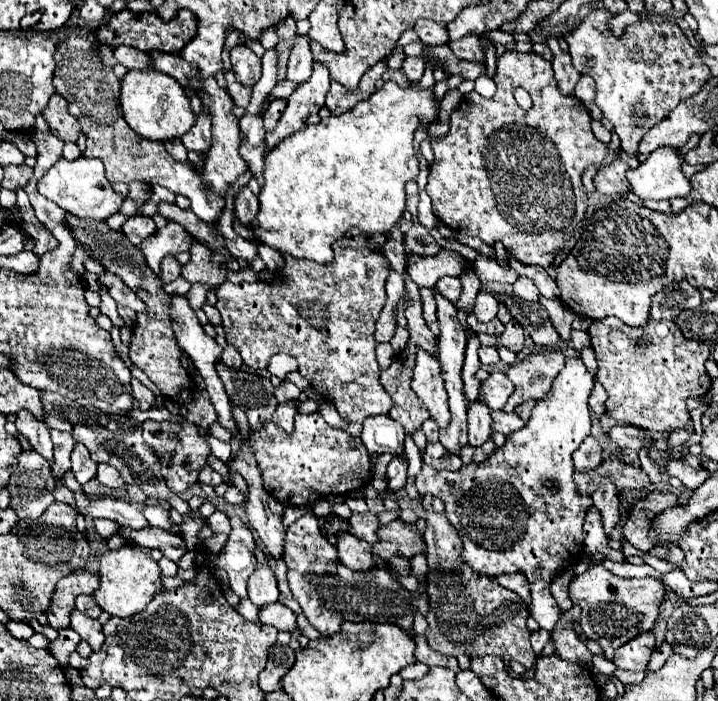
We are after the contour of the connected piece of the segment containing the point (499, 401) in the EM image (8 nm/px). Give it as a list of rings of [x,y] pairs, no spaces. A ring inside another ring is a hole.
[[[494,371],[490,373],[490,377],[486,381],[482,381],[482,389],[480,389],[480,399],[484,403],[488,403],[488,407],[494,409],[504,409],[508,397],[512,395],[512,381],[508,381],[508,377],[502,371]]]

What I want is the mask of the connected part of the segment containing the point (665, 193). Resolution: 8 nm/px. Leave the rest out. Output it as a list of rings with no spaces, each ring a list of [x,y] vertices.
[[[660,147],[654,153],[650,153],[650,157],[638,165],[638,169],[630,169],[626,173],[630,191],[638,197],[638,199],[674,199],[674,197],[684,197],[690,193],[690,181],[684,177],[682,169],[680,169],[682,157],[678,155],[676,149],[672,147]]]

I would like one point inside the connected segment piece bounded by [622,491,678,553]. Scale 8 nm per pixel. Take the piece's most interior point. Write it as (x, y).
(640, 513)

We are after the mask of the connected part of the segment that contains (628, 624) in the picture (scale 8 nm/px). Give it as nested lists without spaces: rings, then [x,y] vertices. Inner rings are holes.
[[[602,565],[590,567],[590,571],[586,573],[574,575],[568,585],[568,595],[572,603],[584,611],[584,625],[590,625],[590,631],[584,631],[584,635],[588,639],[606,639],[606,645],[602,645],[602,649],[604,653],[608,653],[608,659],[632,637],[654,627],[660,613],[658,607],[664,601],[666,591],[666,585],[654,577],[618,577],[606,571]]]

